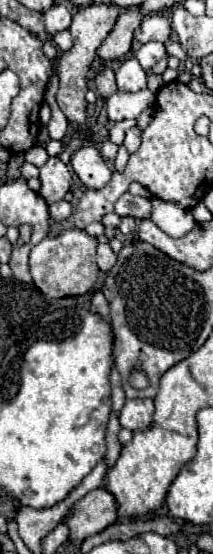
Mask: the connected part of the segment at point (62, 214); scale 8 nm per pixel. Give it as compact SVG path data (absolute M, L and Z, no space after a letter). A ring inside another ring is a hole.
M60 200L60 202L54 202L50 204L50 216L52 220L66 220L70 214L72 214L72 204L66 202L66 200Z

